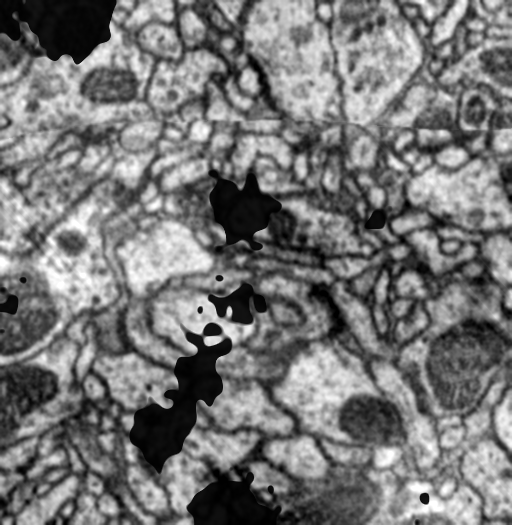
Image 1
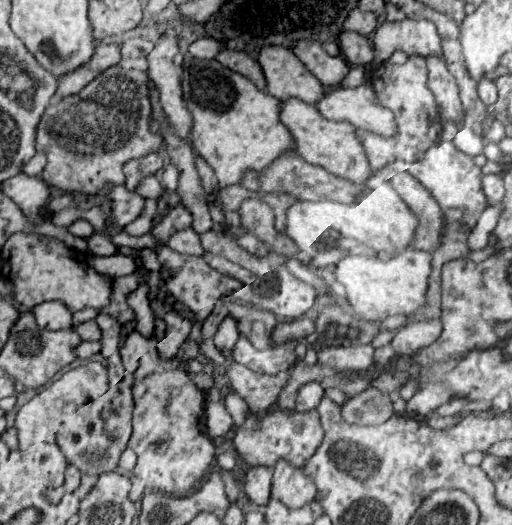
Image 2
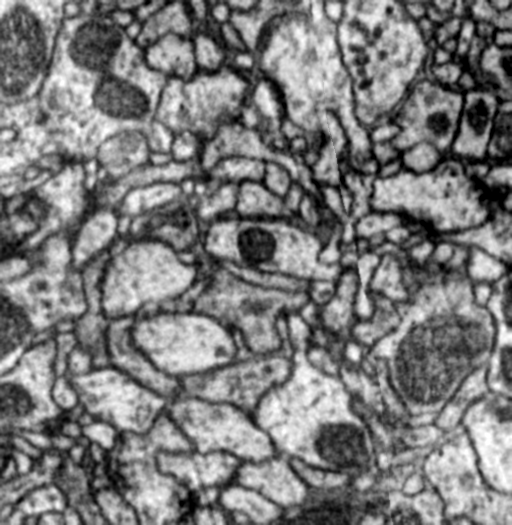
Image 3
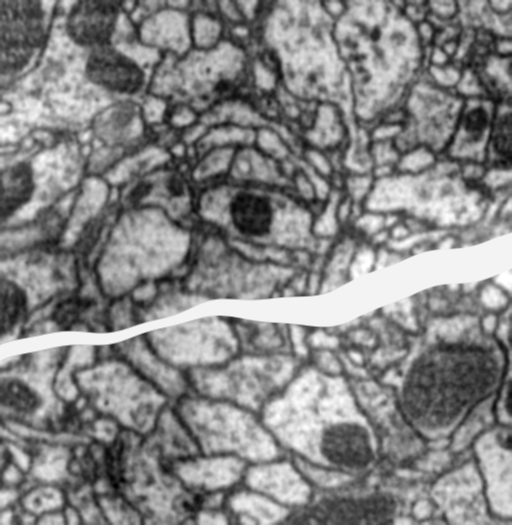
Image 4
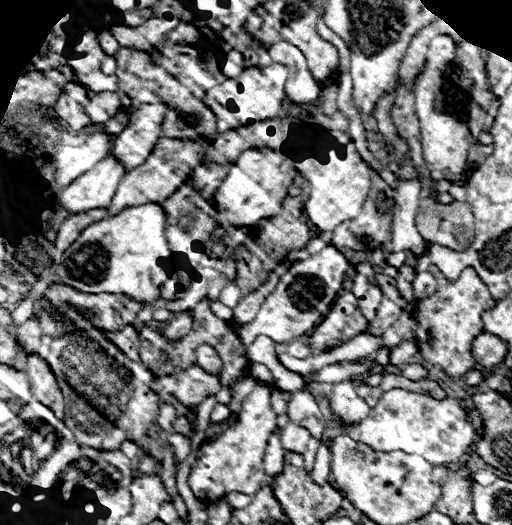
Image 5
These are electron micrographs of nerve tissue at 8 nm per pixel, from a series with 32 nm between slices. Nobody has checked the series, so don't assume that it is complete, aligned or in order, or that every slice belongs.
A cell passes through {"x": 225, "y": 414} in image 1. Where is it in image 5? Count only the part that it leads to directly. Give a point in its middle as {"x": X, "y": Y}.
{"x": 170, "y": 161}

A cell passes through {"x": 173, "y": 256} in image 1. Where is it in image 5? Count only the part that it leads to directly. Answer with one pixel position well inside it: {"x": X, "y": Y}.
{"x": 338, "y": 181}

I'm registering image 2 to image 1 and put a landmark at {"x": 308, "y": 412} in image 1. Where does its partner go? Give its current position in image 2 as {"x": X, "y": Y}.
{"x": 268, "y": 117}

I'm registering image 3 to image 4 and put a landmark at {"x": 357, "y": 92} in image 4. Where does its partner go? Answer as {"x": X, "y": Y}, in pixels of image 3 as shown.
{"x": 359, "y": 95}

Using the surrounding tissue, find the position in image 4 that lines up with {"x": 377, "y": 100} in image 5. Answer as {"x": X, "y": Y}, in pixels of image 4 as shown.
{"x": 54, "y": 259}

